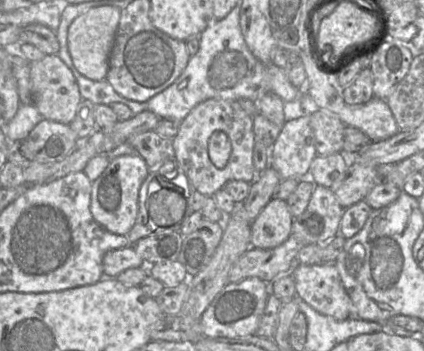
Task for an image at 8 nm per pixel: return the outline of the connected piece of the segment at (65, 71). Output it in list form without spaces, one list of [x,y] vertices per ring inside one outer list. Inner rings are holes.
[[[45,55],[42,60],[31,63],[30,79],[32,103],[43,118],[70,125],[82,97],[77,81],[67,65],[58,55]]]

